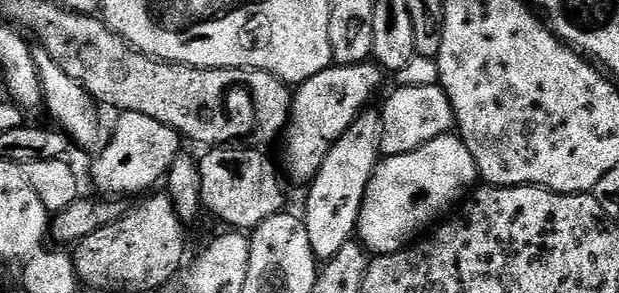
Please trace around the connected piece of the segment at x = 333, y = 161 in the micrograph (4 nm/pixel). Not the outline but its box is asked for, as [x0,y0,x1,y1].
[303,107,385,262]

